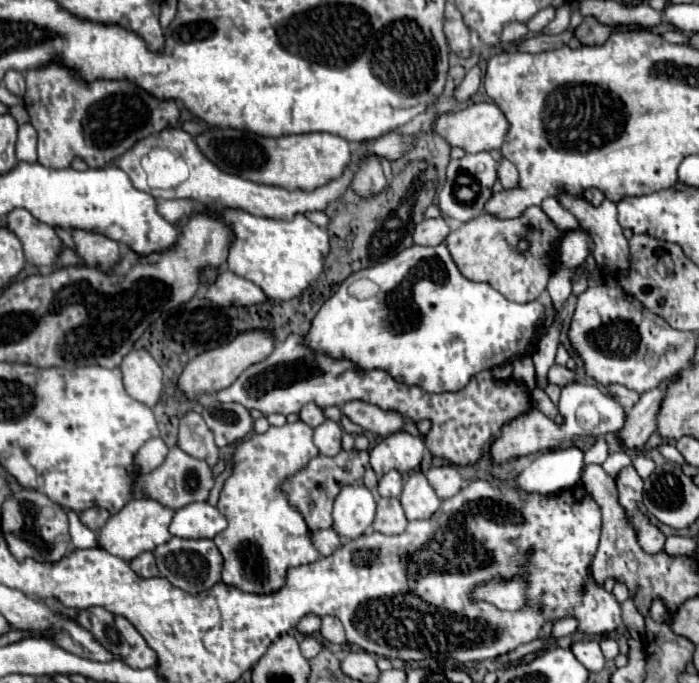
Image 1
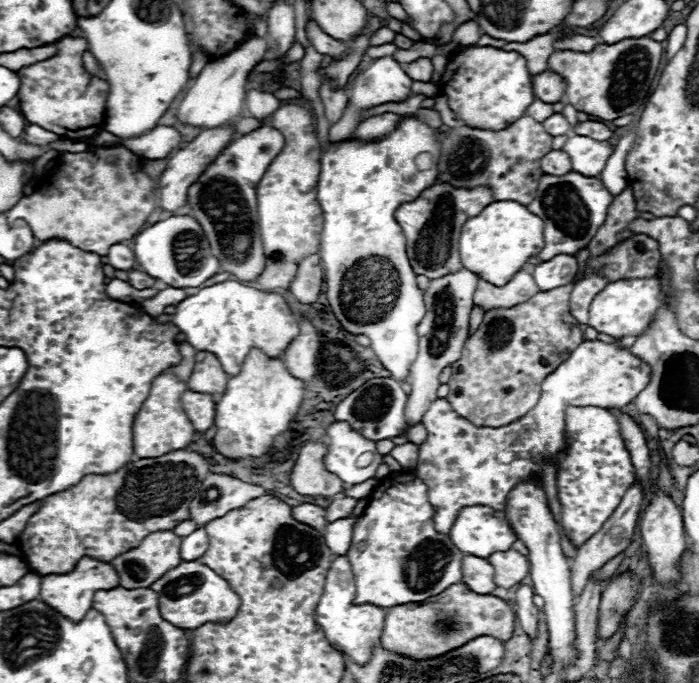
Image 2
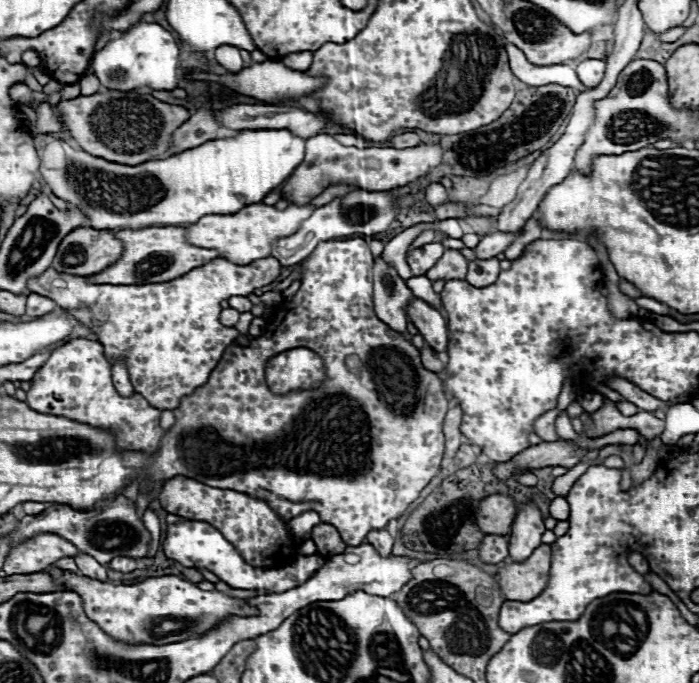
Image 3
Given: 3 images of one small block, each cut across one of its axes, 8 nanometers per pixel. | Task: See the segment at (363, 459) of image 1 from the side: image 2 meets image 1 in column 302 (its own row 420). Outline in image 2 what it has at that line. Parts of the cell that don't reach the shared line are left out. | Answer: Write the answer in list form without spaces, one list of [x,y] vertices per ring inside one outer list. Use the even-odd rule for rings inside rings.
[[[574,282],[560,286],[550,292],[540,292],[532,296],[528,302],[516,304],[512,308],[492,308],[486,312],[478,330],[466,340],[460,360],[456,360],[452,368],[452,378],[448,382],[450,394],[446,400],[450,402],[452,410],[462,418],[470,420],[474,426],[490,426],[500,428],[506,424],[516,422],[524,414],[528,414],[542,394],[542,380],[552,374],[570,354],[580,346],[584,340],[582,326],[572,318],[568,310],[568,298],[574,288]]]

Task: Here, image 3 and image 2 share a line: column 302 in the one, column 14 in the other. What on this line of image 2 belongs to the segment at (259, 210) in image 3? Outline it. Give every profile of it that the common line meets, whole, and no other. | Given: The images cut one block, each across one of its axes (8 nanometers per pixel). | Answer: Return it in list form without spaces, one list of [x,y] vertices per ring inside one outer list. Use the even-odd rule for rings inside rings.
[[[90,148],[86,152],[62,154],[58,158],[58,166],[52,178],[32,196],[24,196],[6,214],[8,218],[12,218],[12,222],[16,218],[24,218],[32,234],[42,242],[52,240],[52,238],[64,238],[80,250],[106,256],[112,244],[130,240],[144,228],[156,204],[158,204],[158,194],[154,192],[152,180],[142,172],[142,160],[136,154],[124,148]]]

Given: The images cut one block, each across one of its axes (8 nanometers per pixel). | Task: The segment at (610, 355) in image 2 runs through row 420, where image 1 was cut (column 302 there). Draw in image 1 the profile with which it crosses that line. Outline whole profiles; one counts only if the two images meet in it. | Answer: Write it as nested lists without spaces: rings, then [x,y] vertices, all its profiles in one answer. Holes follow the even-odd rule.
[[[302,422],[270,426],[264,434],[254,432],[236,446],[232,474],[226,478],[218,500],[218,510],[226,516],[228,528],[214,538],[224,556],[222,580],[226,584],[244,592],[268,594],[282,588],[288,568],[320,558],[312,546],[308,524],[280,488],[286,478],[300,472],[314,456],[318,456],[318,448],[312,442],[312,428]]]

